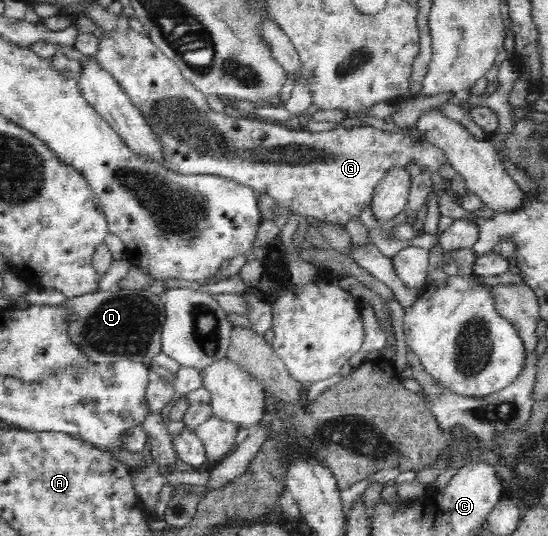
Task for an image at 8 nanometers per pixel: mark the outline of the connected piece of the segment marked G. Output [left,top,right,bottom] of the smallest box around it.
[95,27,448,226]

